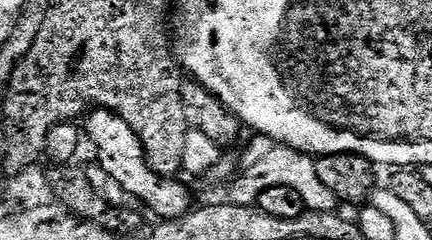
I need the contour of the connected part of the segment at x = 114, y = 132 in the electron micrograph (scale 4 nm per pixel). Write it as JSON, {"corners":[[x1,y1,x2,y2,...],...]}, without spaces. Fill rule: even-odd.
{"corners":[[94,109,85,116,85,134,98,146,98,163,102,171,122,191,127,191,134,199,143,203,141,206,147,212,158,215,159,220,181,219,192,210,190,203,190,191,179,180,174,177,163,177,157,175,150,167,150,159,147,156,145,147,142,146,140,137,113,111,105,109]]}

